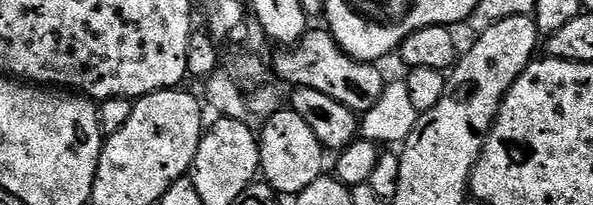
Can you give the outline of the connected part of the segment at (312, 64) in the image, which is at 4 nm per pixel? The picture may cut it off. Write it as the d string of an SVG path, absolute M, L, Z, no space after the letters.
M313 28L291 51L280 51L276 57L276 73L288 84L298 89L322 91L330 99L338 99L342 107L350 107L357 115L370 111L382 99L386 77L379 73L375 64L356 61L339 45L327 28Z

